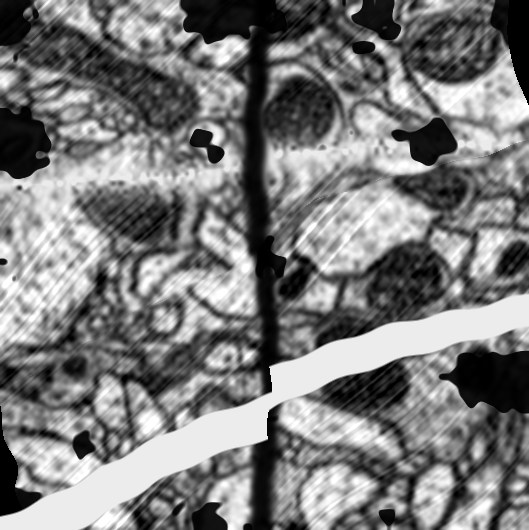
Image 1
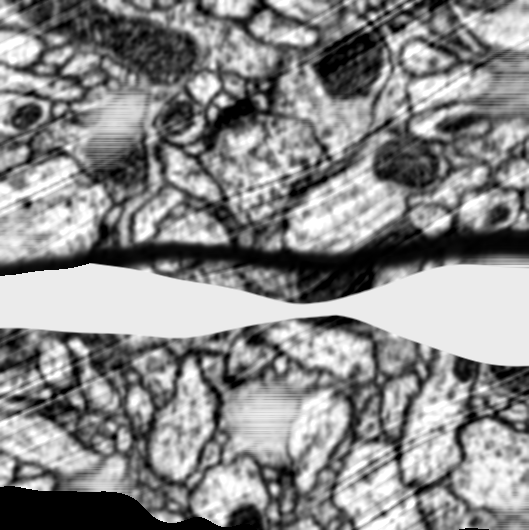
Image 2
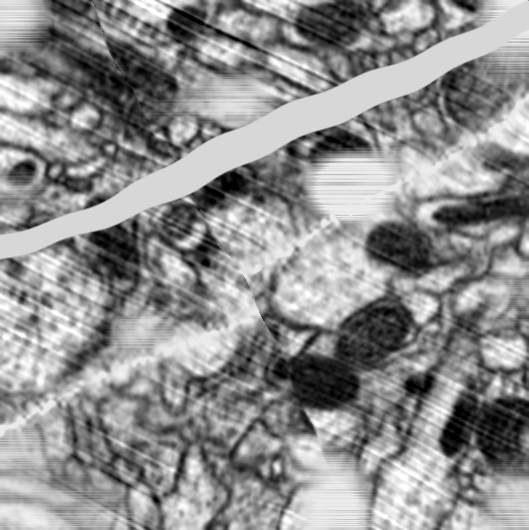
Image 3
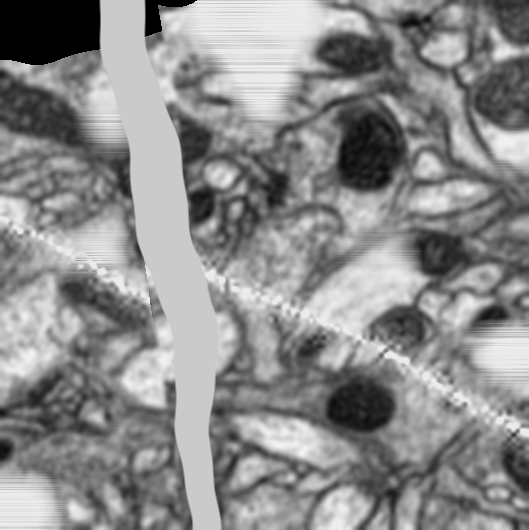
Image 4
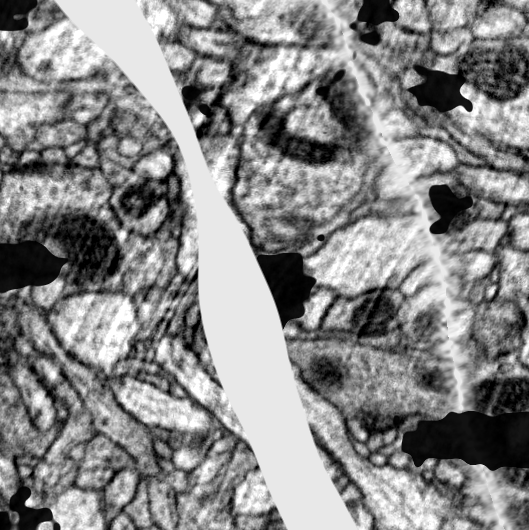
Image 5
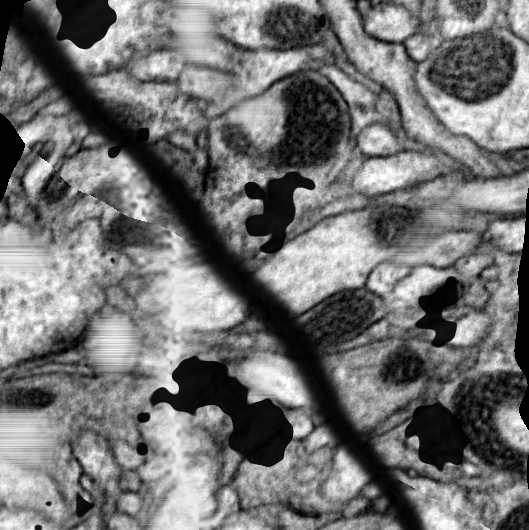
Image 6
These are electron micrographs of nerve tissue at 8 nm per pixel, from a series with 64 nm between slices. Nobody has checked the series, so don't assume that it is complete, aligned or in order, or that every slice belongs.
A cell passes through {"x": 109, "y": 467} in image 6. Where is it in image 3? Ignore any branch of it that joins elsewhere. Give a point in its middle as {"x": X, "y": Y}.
{"x": 58, "y": 431}

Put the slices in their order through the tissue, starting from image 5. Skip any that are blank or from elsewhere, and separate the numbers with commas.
5, 6, 4, 1, 2, 3

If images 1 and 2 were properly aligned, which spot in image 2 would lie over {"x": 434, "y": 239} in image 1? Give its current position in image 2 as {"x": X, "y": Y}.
{"x": 416, "y": 214}

